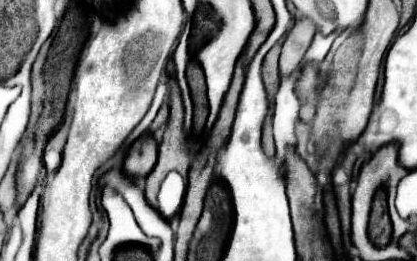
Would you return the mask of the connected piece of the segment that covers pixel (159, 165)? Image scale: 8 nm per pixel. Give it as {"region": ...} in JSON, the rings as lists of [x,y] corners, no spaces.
{"region":[[[167,63],[167,75],[169,75],[169,121],[163,131],[163,139],[159,143],[159,157],[153,167],[153,171],[147,175],[145,183],[145,195],[147,201],[157,209],[157,193],[159,185],[165,179],[169,171],[179,171],[183,177],[187,177],[189,163],[191,163],[191,151],[185,141],[183,133],[183,103],[181,103],[181,91],[175,79],[175,63]]]}

